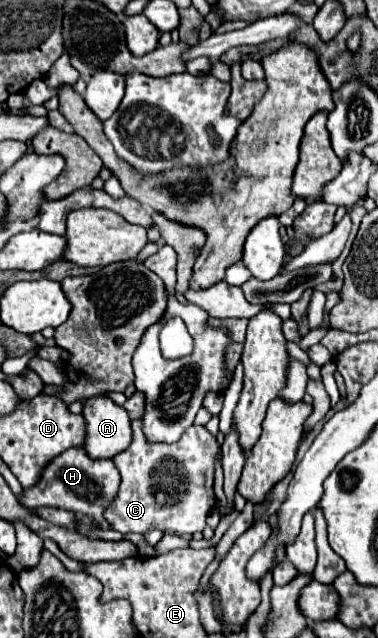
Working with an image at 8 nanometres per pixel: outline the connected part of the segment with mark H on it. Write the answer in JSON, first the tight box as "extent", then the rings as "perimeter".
{"extent":[20,447,120,527],"perimeter":[[[84,447],[66,449],[44,469],[40,483],[24,491],[20,503],[24,507],[38,507],[36,503],[62,503],[62,509],[80,513],[88,517],[94,525],[110,527],[106,523],[104,513],[106,513],[106,507],[114,503],[112,499],[118,493],[118,483],[120,483],[120,475],[112,459],[90,459]]]}

